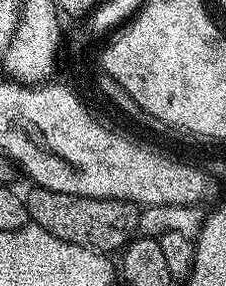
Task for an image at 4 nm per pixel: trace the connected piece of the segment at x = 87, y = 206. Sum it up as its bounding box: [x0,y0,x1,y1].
[24,186,140,256]

